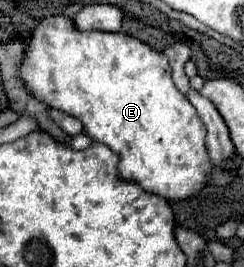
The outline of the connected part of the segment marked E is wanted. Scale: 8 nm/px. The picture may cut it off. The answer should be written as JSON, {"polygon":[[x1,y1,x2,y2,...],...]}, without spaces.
{"polygon":[[50,16,38,24,32,38,28,40,20,78,38,100,46,102,50,108,76,116,92,140,106,144,118,154,120,180,134,180,144,192,172,200,196,196,208,184,214,164,206,150,206,130,202,132,204,124,198,118,196,108,172,82,166,56,152,50,142,40,126,34,78,32,70,18]]}

